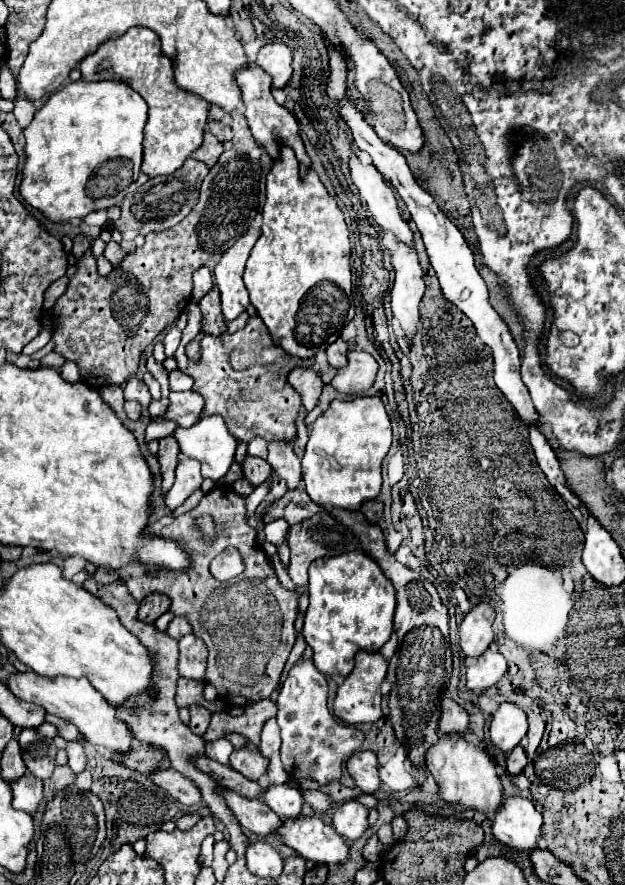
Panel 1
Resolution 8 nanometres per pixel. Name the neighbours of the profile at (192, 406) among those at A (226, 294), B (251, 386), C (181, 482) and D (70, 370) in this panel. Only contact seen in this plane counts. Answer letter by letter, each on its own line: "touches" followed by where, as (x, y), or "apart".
A: apart
B: touches (203, 401)
C: apart
D: apart

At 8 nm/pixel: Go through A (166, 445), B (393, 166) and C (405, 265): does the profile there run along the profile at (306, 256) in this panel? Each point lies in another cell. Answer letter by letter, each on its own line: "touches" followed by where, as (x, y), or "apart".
A: apart
B: apart
C: apart

